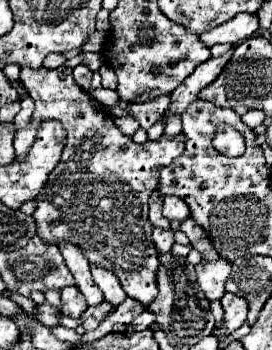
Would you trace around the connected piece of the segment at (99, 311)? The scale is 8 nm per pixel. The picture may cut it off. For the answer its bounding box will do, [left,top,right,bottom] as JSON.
[80,300,113,322]

